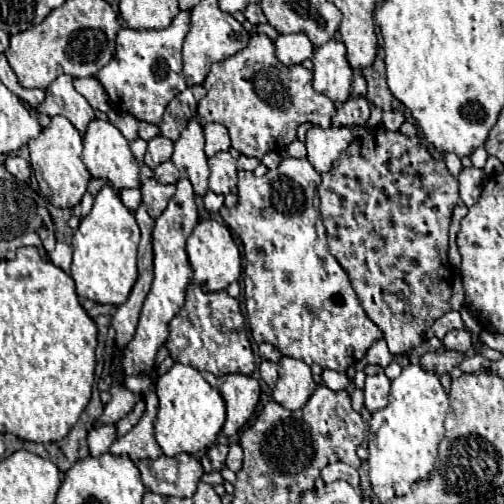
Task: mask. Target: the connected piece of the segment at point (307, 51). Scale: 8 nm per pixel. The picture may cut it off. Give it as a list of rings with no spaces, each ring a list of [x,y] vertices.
[[[297,32],[297,34],[281,34],[275,40],[275,54],[277,54],[277,58],[285,66],[301,64],[303,60],[307,60],[307,58],[313,56],[313,50],[315,50],[313,44],[309,42],[309,38],[303,32]]]

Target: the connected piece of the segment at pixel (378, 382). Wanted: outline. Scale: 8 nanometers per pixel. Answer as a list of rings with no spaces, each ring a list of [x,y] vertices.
[[[383,372],[365,378],[365,390],[363,392],[365,392],[365,408],[369,412],[375,412],[375,410],[381,410],[387,406],[389,386],[391,386],[391,380]]]

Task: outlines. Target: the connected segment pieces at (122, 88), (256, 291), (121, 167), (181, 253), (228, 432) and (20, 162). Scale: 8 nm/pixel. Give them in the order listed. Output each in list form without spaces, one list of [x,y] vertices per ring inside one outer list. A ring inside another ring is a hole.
[[[179,12],[171,26],[163,30],[131,30],[121,28],[117,34],[117,52],[113,60],[101,68],[97,80],[111,98],[115,112],[127,112],[137,120],[159,124],[167,104],[187,88],[181,72],[181,46],[189,32],[189,12]]]
[[[283,158],[275,170],[257,178],[253,172],[239,172],[239,204],[235,208],[221,208],[219,214],[225,224],[243,242],[243,284],[247,320],[253,340],[257,344],[271,344],[283,356],[299,358],[307,364],[319,364],[321,368],[347,372],[349,366],[359,362],[369,346],[383,336],[383,332],[363,312],[355,290],[339,266],[329,254],[325,226],[319,214],[317,186],[321,182],[319,172],[307,162],[307,158]]]
[[[93,120],[83,136],[83,162],[87,166],[87,170],[91,172],[93,178],[103,178],[109,182],[109,186],[117,192],[125,190],[125,188],[139,188],[141,180],[139,180],[139,164],[135,160],[135,156],[129,150],[129,142],[125,140],[125,136],[111,124],[105,120]]]
[[[181,178],[177,182],[177,192],[173,194],[169,206],[155,220],[155,228],[153,228],[155,278],[153,278],[153,286],[147,294],[147,300],[143,304],[143,312],[141,312],[137,332],[123,352],[123,364],[121,366],[123,366],[125,376],[139,376],[139,374],[143,374],[151,368],[151,364],[155,362],[157,350],[163,346],[163,342],[167,338],[169,320],[181,310],[181,306],[185,302],[185,288],[193,278],[193,270],[191,270],[191,264],[189,264],[189,258],[187,258],[185,242],[187,242],[187,238],[189,238],[189,234],[191,234],[191,230],[195,228],[197,222],[199,222],[199,216],[197,216],[193,186],[187,178]]]
[[[225,374],[217,378],[217,390],[227,404],[227,422],[223,426],[225,436],[235,436],[239,428],[251,418],[259,402],[259,382],[245,374]]]
[[[9,156],[9,158],[5,160],[5,168],[7,168],[17,180],[23,180],[23,182],[27,182],[29,176],[31,176],[31,166],[29,166],[29,162],[27,162],[25,158],[21,158],[21,156]]]

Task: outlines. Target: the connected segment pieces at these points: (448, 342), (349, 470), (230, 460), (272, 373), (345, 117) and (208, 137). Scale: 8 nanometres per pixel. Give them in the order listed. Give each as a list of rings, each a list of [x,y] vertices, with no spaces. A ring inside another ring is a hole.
[[[451,330],[447,332],[447,336],[443,338],[443,344],[447,350],[459,350],[459,352],[469,352],[473,342],[471,342],[471,334],[467,330]]]
[[[333,462],[333,464],[327,464],[323,470],[321,470],[321,478],[325,482],[335,482],[335,480],[345,480],[349,482],[353,488],[359,488],[359,474],[353,466],[345,464],[345,462]]]
[[[231,444],[227,454],[227,468],[231,468],[233,472],[239,472],[241,464],[243,464],[243,450],[239,444]]]
[[[261,362],[261,366],[259,366],[259,374],[267,382],[269,388],[273,388],[277,382],[277,370],[279,370],[279,366],[275,362]]]
[[[351,94],[349,100],[337,108],[331,124],[333,126],[355,126],[355,124],[363,126],[369,120],[369,112],[371,112],[369,100],[365,96]]]
[[[207,124],[205,128],[205,154],[215,156],[221,150],[229,150],[229,134],[221,124]]]

